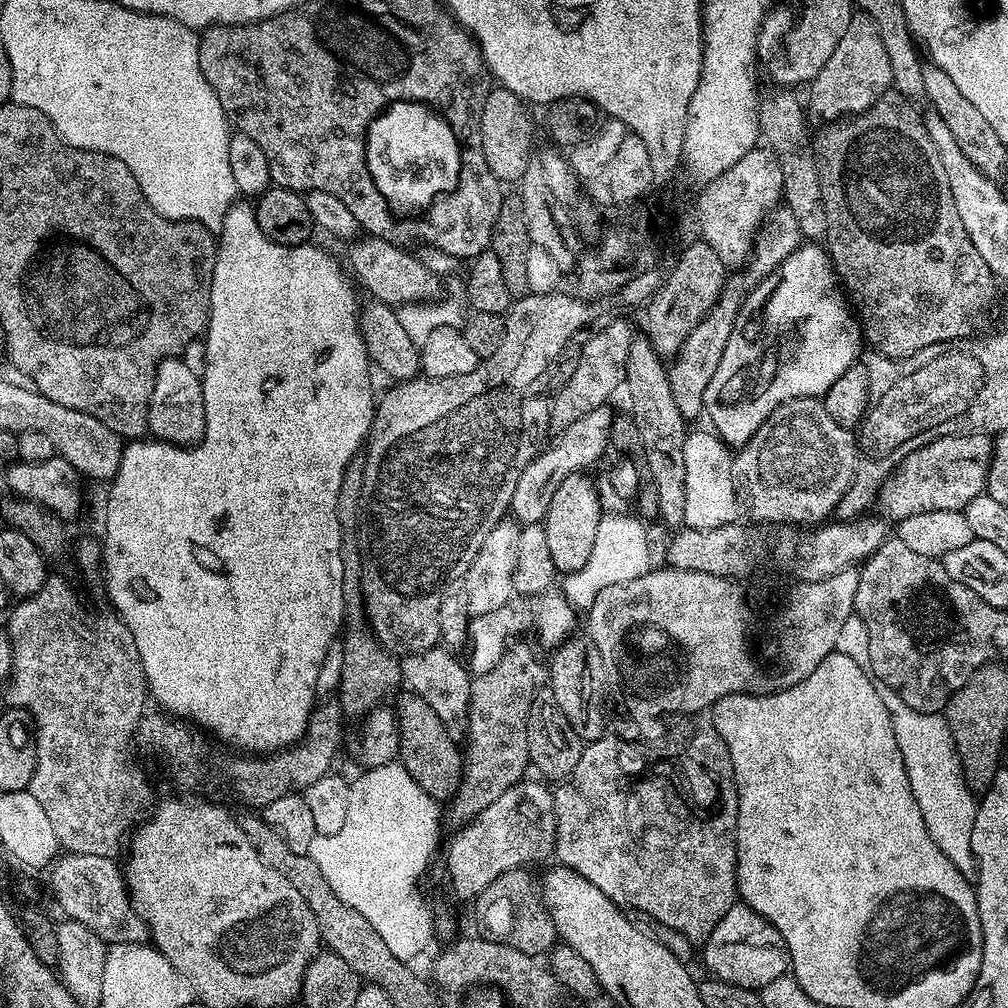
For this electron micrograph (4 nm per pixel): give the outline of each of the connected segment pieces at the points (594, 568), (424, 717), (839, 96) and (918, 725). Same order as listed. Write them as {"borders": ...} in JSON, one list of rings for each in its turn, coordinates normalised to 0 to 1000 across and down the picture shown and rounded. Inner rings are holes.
{"borders":[[[[599,510],[596,511],[593,518],[593,530],[589,534],[589,546],[585,546],[585,554],[581,558],[581,562],[577,562],[577,565],[561,570],[559,590],[572,604],[582,605],[589,597],[589,593],[593,593],[593,589],[597,585],[601,585],[601,581],[613,581],[613,577],[625,577],[625,573],[633,573],[637,569],[641,569],[648,563],[647,548],[643,545],[643,528],[634,520],[636,517],[625,512],[626,510]]],[[[404,688],[397,694],[395,701],[395,717],[397,720],[396,757],[434,796],[447,795],[456,782],[456,774],[460,770],[460,752],[457,743],[452,743],[448,735],[449,727],[440,719],[438,712],[419,696],[412,688]]],[[[860,14],[846,15],[839,34],[835,34],[831,46],[827,46],[827,54],[819,58],[819,65],[815,65],[804,80],[805,87],[806,96],[800,99],[800,103],[805,114],[807,111],[814,121],[848,117],[865,107],[867,101],[885,87],[883,57],[879,54],[869,23]]],[[[895,692],[875,694],[875,700],[878,698],[881,698],[879,704],[883,708],[895,756],[899,760],[899,772],[903,776],[907,796],[911,796],[911,804],[915,804],[915,815],[919,815],[923,831],[931,839],[931,843],[935,843],[935,847],[938,847],[938,851],[946,855],[953,867],[961,871],[967,870],[968,852],[962,839],[962,827],[966,823],[970,794],[956,774],[956,761],[948,747],[944,725],[938,720],[936,709],[907,704],[899,700]]]]}

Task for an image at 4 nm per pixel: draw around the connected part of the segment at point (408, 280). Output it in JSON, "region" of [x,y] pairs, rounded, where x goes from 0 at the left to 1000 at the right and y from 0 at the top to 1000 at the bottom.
{"region":[[[364,235],[361,239],[352,239],[347,250],[346,265],[352,274],[369,290],[372,297],[390,304],[401,304],[406,301],[432,299],[438,290],[438,275],[424,266],[420,257],[416,258],[405,251],[398,243],[387,241],[377,235]]]}

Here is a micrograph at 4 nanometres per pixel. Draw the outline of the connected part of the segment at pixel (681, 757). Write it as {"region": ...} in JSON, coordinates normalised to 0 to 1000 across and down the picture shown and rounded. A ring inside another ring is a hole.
{"region":[[[679,712],[662,723],[661,729],[654,736],[628,736],[617,734],[610,728],[600,728],[594,734],[579,739],[577,752],[573,752],[573,760],[551,783],[552,791],[552,840],[550,849],[559,860],[567,861],[574,869],[581,871],[601,891],[605,891],[619,903],[632,901],[645,911],[653,911],[653,915],[661,915],[661,919],[669,919],[681,931],[688,935],[698,935],[713,913],[732,893],[730,880],[730,816],[732,815],[732,792],[730,791],[730,769],[724,756],[724,748],[720,736],[712,728],[712,724],[702,712]]]}

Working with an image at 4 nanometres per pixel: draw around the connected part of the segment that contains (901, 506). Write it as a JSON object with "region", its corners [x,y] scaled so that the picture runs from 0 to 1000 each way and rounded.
{"region":[[[953,429],[907,446],[873,483],[872,507],[882,517],[892,518],[923,506],[955,506],[980,483],[985,439],[985,434],[975,429]]]}

